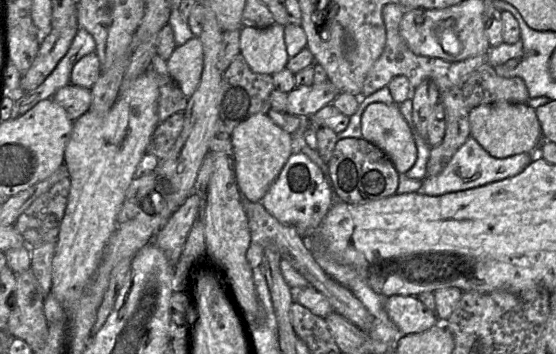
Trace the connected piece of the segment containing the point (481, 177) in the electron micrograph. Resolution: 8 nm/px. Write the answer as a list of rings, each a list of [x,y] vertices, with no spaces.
[[[470,135],[438,175],[423,179],[418,192],[429,196],[440,196],[501,181],[524,171],[534,160],[535,156],[538,156],[536,150],[529,153],[516,154],[507,158],[495,158]]]

